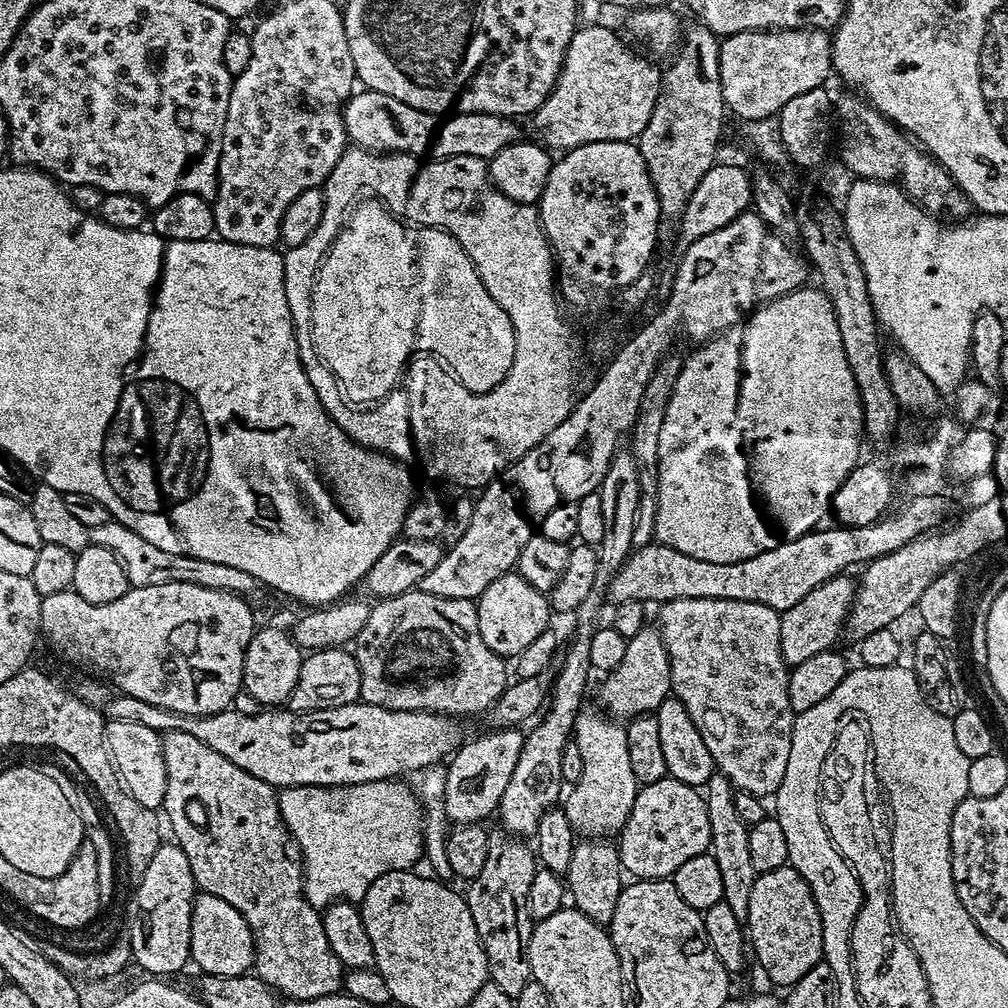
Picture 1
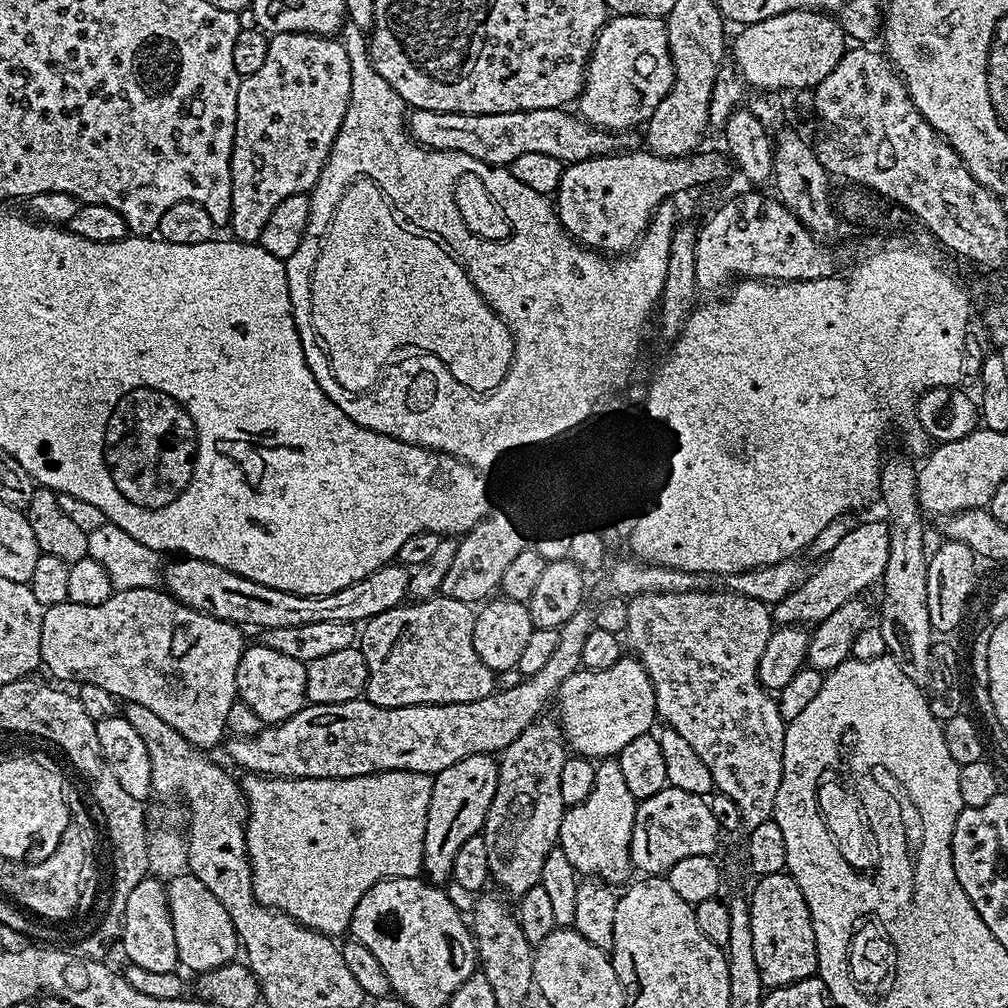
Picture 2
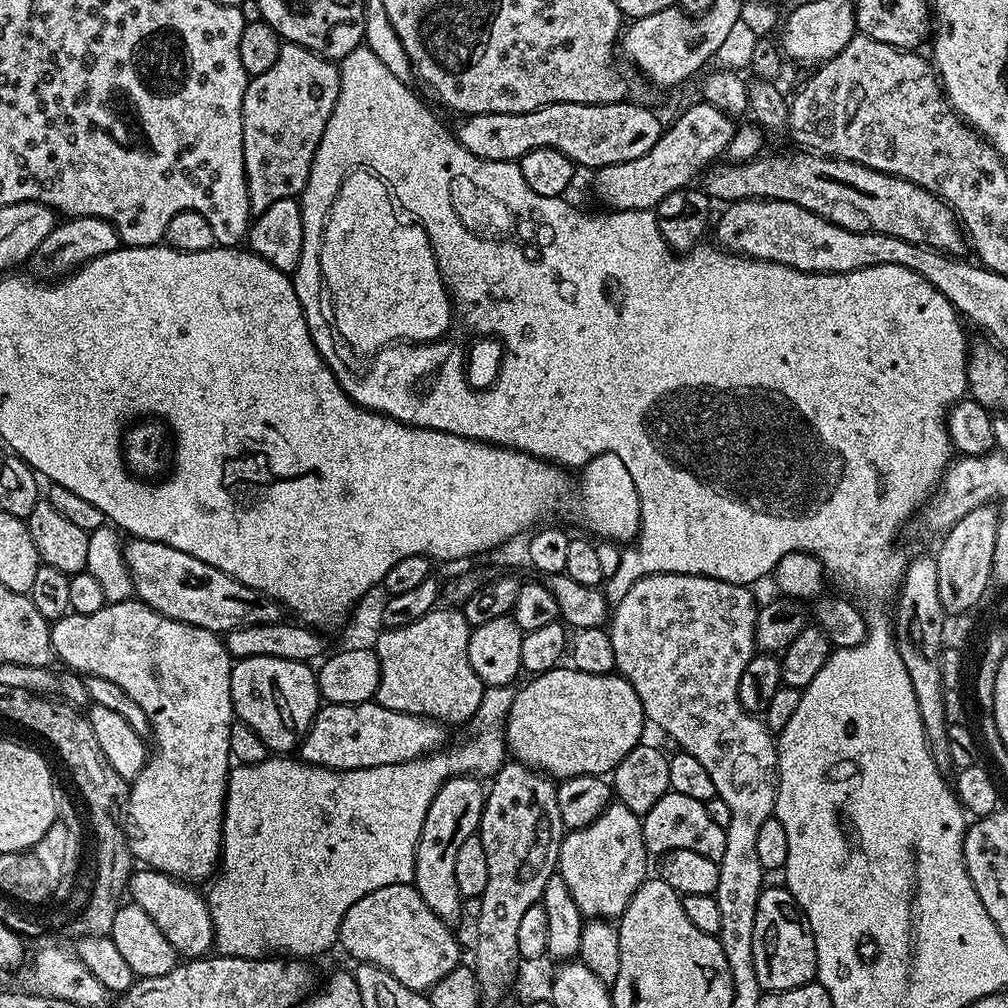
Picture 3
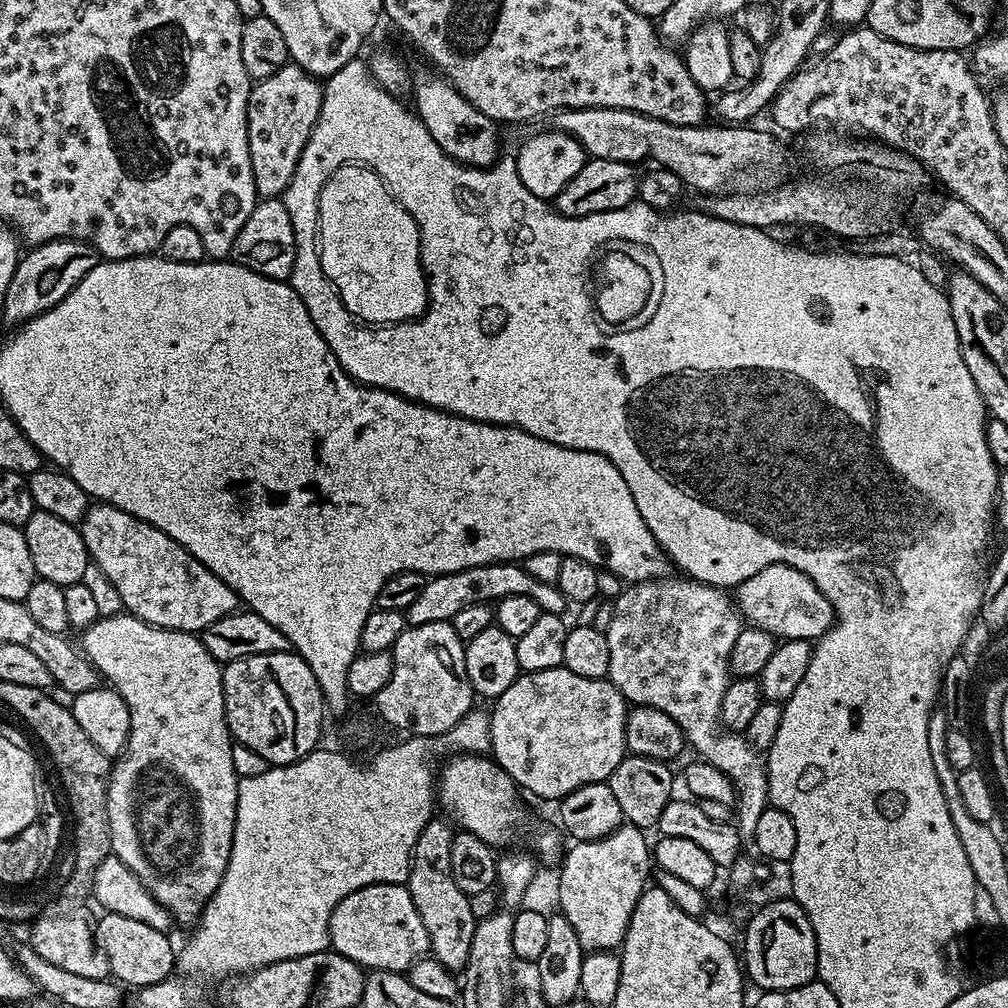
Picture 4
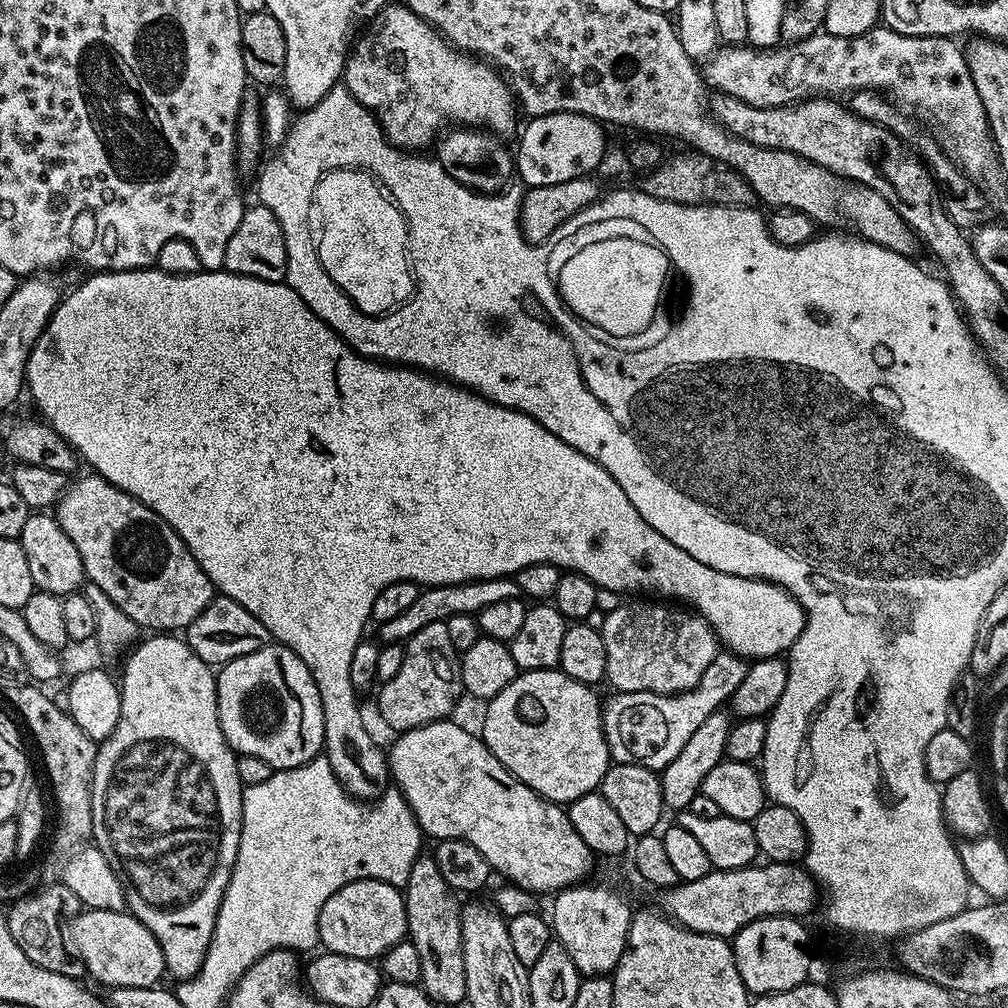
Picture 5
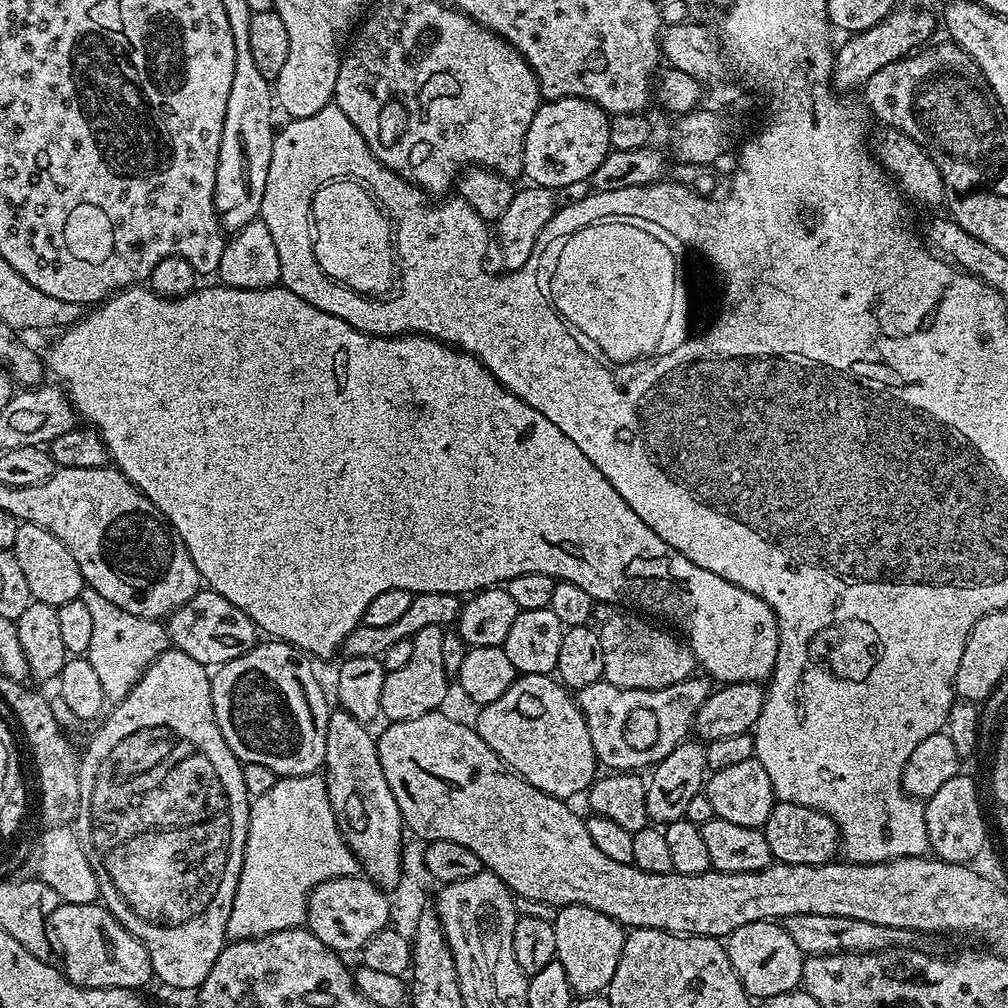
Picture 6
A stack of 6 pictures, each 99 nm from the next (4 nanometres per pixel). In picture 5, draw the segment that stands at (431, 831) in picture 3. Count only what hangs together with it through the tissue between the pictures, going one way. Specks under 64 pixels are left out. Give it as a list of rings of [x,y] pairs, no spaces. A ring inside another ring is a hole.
[[[421,854],[417,856],[410,870],[408,883],[403,885],[404,905],[408,919],[407,939],[411,940],[414,950],[418,950],[420,963],[420,983],[424,993],[434,1002],[442,1006],[465,1003],[466,966],[462,950],[462,907],[457,893],[442,878],[442,870],[438,870],[435,855]]]

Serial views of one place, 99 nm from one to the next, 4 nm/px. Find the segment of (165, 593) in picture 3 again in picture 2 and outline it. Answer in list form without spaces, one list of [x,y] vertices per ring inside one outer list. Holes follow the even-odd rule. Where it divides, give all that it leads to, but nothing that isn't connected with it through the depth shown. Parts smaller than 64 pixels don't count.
[[[191,558],[173,560],[176,561],[169,568],[167,565],[162,572],[162,584],[168,595],[202,614],[237,626],[249,624],[255,630],[306,626],[309,622],[346,622],[359,625],[373,620],[378,614],[386,614],[386,610],[399,608],[408,596],[410,572],[399,562],[383,564],[381,568],[374,570],[374,574],[366,574],[366,578],[350,582],[350,586],[342,586],[342,590],[334,590],[334,594],[299,596],[286,590],[262,586],[262,582],[250,582],[250,578],[242,578],[222,566],[214,566],[214,562]]]

